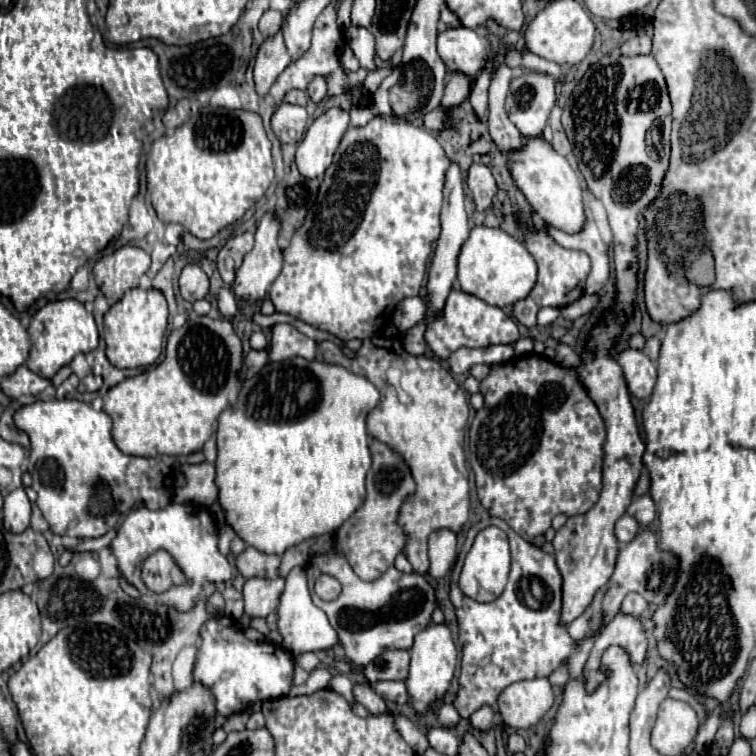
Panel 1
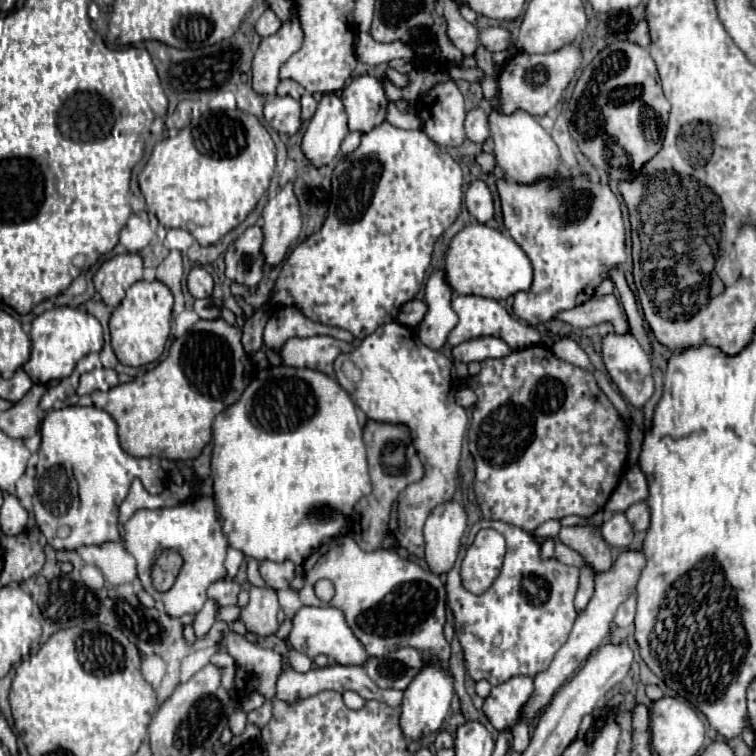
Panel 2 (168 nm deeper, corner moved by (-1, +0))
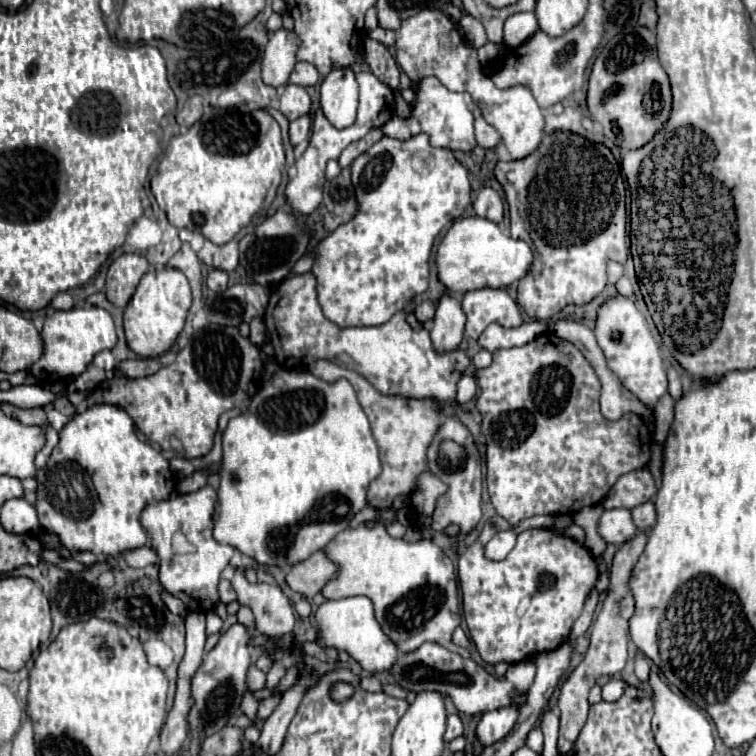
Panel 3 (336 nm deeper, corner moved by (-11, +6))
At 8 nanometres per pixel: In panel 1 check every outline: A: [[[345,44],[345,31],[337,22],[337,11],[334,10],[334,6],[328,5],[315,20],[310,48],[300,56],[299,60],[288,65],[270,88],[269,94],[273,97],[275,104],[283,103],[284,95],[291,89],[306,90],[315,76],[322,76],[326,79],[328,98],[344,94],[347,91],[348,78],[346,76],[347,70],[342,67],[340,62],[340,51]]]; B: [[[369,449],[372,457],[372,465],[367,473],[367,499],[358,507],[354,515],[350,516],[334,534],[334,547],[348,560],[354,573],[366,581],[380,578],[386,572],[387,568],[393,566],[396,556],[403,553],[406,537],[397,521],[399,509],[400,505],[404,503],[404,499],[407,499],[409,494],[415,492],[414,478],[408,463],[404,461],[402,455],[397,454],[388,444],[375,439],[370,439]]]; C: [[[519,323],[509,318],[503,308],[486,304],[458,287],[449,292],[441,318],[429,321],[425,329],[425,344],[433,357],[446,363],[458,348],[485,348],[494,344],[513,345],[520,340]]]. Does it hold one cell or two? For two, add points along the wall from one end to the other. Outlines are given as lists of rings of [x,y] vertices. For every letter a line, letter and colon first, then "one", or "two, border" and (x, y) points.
A: one
B: one
C: one

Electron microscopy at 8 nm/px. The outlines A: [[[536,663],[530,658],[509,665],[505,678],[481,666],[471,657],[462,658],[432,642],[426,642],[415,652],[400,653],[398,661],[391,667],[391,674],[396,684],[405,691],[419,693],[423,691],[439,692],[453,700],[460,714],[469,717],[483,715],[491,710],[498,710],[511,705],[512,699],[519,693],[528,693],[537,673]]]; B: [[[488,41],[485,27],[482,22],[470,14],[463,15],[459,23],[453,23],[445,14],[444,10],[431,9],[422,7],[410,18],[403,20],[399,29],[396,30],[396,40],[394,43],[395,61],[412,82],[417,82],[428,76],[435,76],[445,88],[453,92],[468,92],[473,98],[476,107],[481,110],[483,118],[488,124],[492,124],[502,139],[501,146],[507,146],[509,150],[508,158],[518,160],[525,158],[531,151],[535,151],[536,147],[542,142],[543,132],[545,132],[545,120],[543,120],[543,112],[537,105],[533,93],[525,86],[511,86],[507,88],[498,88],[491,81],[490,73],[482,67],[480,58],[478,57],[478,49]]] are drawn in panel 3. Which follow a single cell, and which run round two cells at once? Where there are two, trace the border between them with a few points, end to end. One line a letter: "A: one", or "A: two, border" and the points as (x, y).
A: one
B: two, border (458, 23), (457, 26), (463, 38), (477, 49)

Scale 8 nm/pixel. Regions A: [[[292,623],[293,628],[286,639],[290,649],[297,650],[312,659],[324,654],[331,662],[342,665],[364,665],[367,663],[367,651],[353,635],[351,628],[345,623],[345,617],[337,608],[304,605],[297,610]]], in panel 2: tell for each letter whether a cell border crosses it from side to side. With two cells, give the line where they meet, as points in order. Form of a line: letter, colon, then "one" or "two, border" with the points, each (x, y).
A: one

